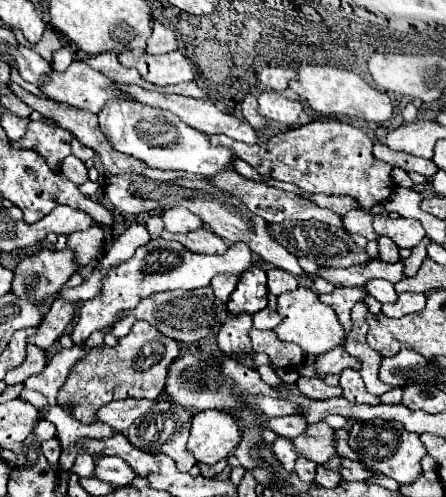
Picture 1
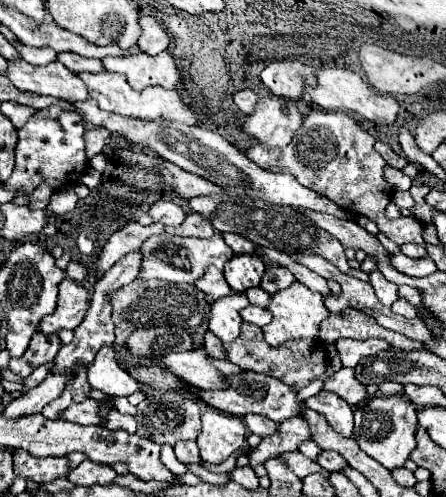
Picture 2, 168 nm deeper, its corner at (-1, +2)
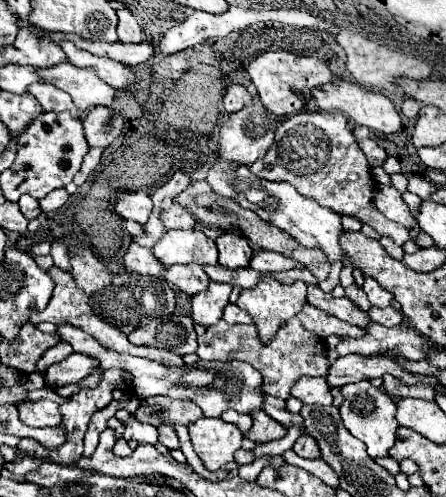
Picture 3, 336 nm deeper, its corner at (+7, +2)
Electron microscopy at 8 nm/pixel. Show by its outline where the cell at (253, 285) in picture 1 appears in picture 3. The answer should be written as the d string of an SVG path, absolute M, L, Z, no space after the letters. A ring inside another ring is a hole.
M240 231L222 233L216 239L216 245L218 245L218 255L220 255L220 265L230 267L230 269L248 267L248 261L252 257L252 249L248 247L244 233L240 233Z

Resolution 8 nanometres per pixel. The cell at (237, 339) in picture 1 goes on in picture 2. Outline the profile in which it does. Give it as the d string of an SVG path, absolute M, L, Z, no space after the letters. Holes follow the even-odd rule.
M232 293L228 297L218 299L212 305L212 315L210 315L210 331L222 341L222 343L232 343L242 329L242 317L240 311L244 307L248 307L248 299L246 295L240 293Z

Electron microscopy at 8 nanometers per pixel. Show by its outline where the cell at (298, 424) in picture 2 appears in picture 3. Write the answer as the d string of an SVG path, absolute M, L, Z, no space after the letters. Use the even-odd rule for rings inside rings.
M262 409L256 413L250 413L252 417L252 429L248 431L248 439L266 443L272 439L282 439L286 435L286 427L282 427L278 421L268 417Z

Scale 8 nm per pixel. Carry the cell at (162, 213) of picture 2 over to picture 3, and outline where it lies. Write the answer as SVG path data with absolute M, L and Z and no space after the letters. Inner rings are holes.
M144 189L138 191L122 191L116 197L114 203L114 211L122 217L122 219L132 219L136 223L146 223L150 213L152 213L152 199L150 193Z

